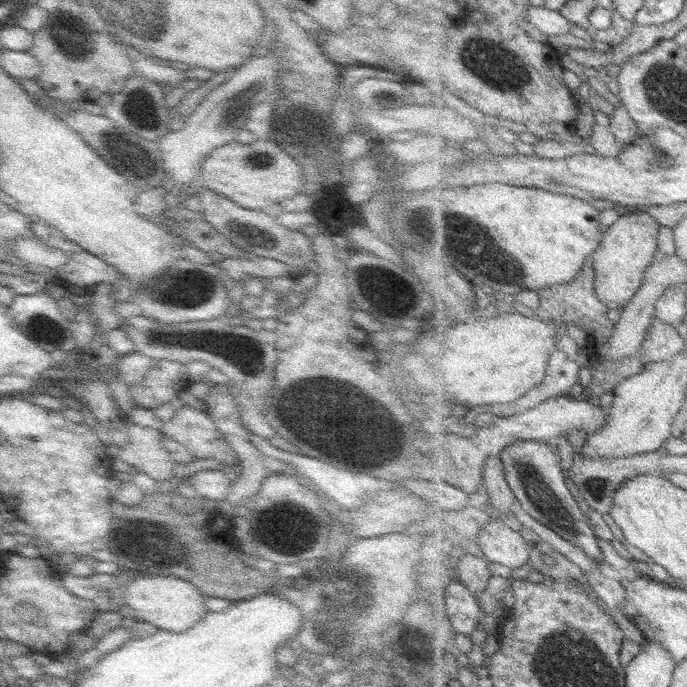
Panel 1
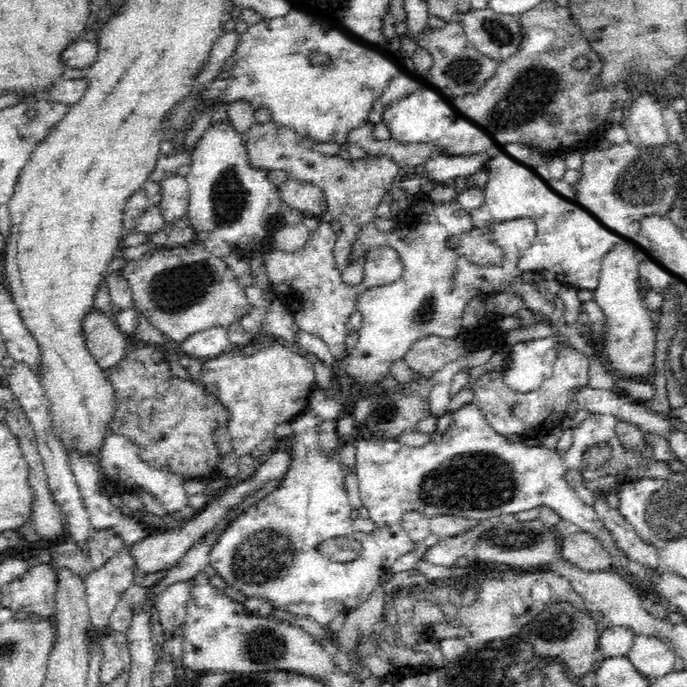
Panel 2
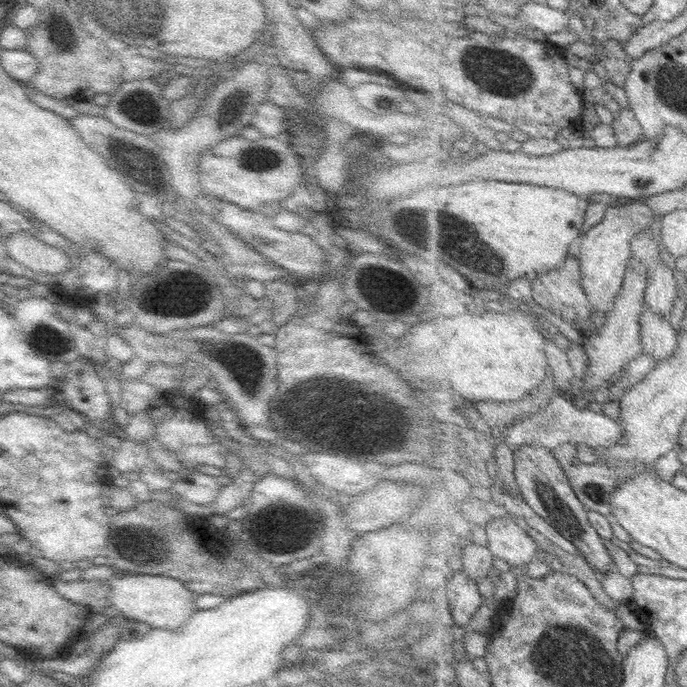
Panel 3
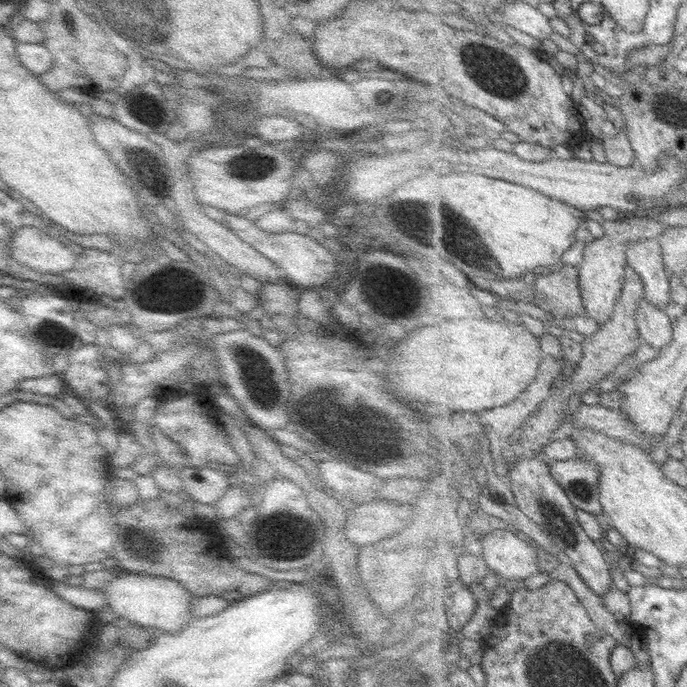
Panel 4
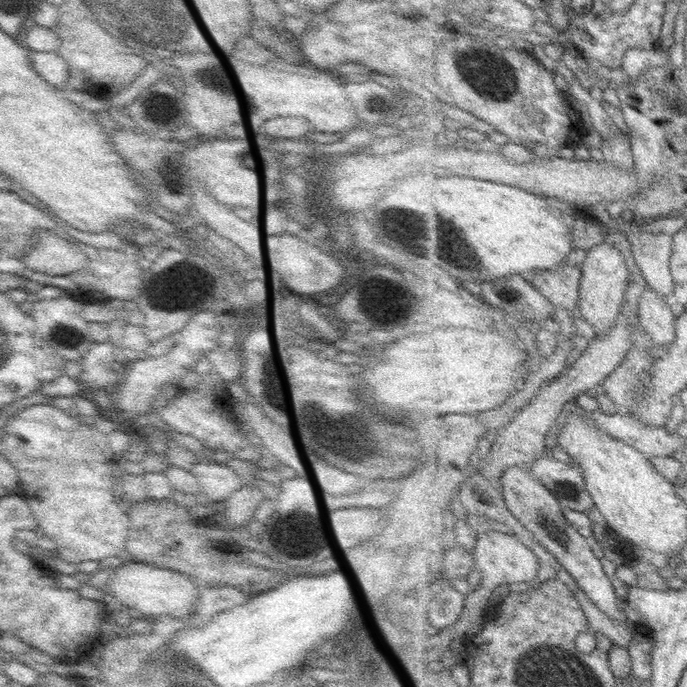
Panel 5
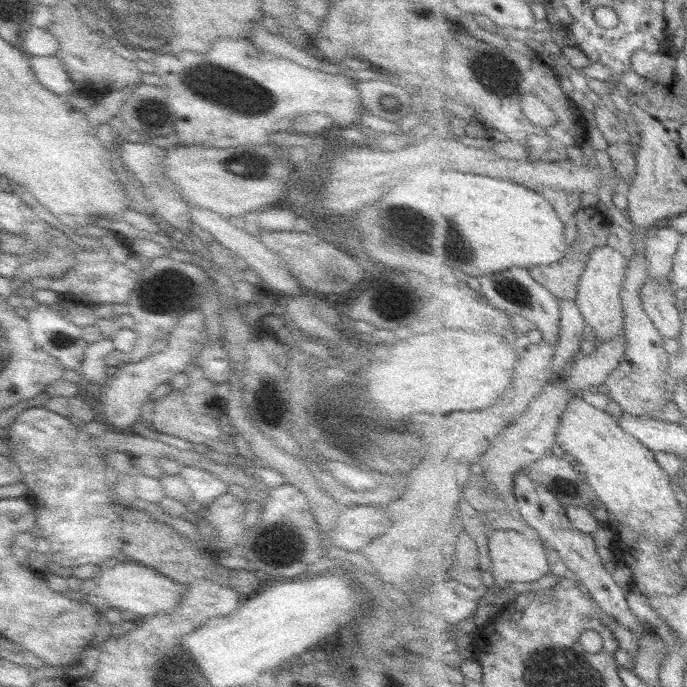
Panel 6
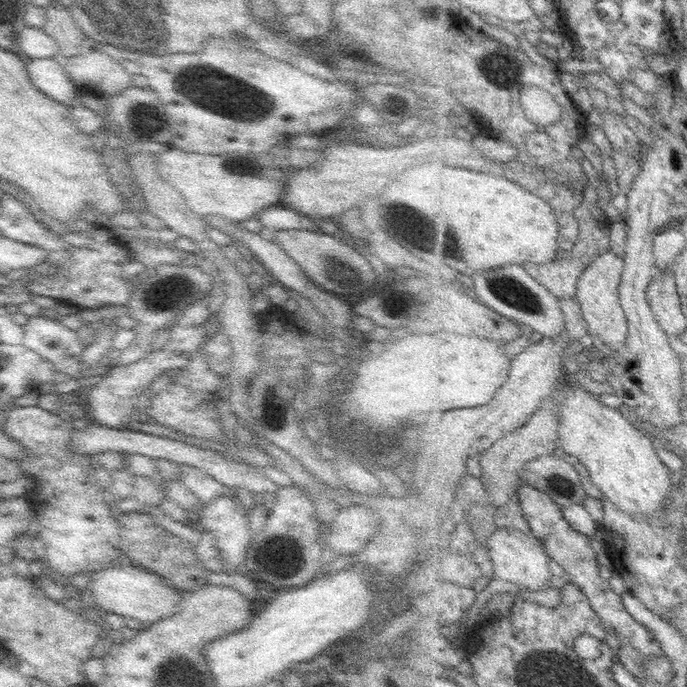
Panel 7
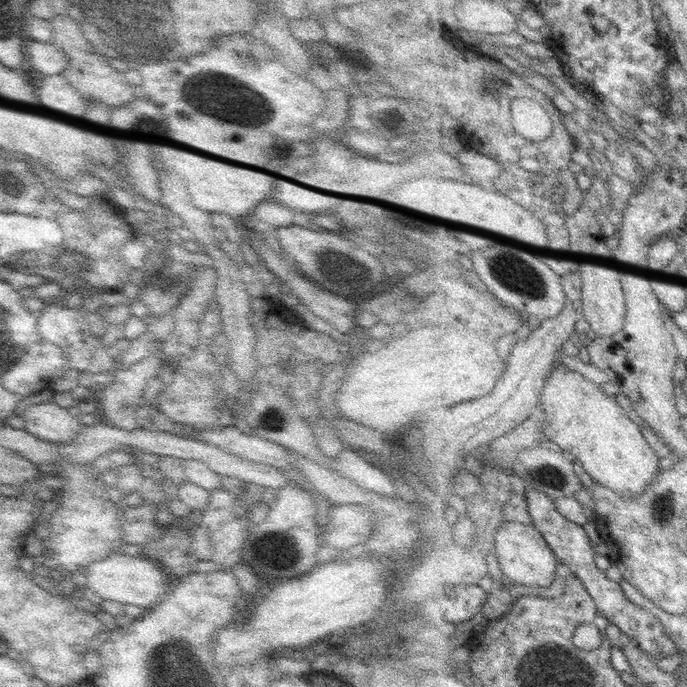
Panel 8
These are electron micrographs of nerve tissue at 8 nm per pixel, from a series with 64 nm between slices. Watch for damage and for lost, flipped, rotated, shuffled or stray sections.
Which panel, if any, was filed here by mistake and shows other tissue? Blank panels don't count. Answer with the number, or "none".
2

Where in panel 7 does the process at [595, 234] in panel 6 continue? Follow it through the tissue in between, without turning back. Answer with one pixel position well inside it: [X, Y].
[561, 278]

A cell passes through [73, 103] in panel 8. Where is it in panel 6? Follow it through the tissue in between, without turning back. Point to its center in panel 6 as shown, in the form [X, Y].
[50, 72]

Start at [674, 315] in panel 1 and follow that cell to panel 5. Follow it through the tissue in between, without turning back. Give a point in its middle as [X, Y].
[652, 252]

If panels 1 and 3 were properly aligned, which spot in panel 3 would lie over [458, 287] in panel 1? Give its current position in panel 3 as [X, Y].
[454, 282]

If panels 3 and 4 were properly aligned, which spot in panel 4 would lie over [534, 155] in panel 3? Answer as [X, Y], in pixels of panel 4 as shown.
[533, 160]

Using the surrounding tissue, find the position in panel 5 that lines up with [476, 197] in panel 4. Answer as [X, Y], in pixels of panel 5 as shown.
[472, 204]

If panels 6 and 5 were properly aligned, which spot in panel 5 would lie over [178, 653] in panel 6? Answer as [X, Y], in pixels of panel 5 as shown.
[188, 650]

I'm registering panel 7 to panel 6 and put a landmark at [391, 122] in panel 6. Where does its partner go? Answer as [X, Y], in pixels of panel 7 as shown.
[393, 121]

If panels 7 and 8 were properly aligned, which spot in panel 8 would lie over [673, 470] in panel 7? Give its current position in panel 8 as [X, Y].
[667, 461]

